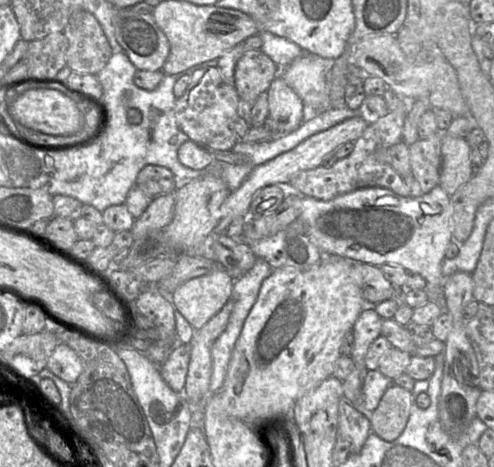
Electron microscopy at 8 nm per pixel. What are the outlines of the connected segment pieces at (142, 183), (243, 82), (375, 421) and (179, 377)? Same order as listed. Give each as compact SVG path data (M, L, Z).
M147 165L139 172L135 186L138 187L148 198L174 193L176 180L174 174L165 167Z
M261 49L245 50L235 66L234 88L241 100L255 102L278 74L278 66Z
M391 383L369 415L371 433L391 442L403 432L412 405L411 391Z
M182 344L174 348L159 366L162 379L176 393L183 392L189 360L189 344Z

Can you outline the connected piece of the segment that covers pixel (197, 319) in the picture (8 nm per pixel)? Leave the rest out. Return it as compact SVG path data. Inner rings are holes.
M222 268L190 279L171 296L174 308L194 330L201 329L231 298L234 279Z

